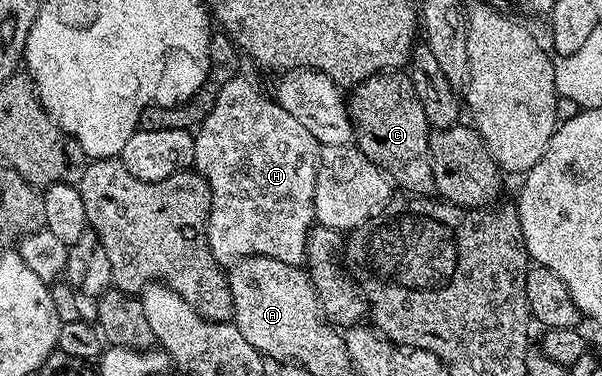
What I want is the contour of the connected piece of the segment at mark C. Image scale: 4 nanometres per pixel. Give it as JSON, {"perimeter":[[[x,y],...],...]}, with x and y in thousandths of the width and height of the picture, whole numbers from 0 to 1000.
{"perimeter":[[[674,186],[628,189],[620,205],[590,223],[580,242],[576,306],[583,316],[588,388],[606,418],[613,418],[613,428],[626,436],[658,500],[671,497],[676,505],[671,511],[689,524],[709,524],[723,508],[716,436],[719,340],[709,330],[706,290],[699,290],[699,258],[693,258],[693,237],[686,237],[686,215]]]}

